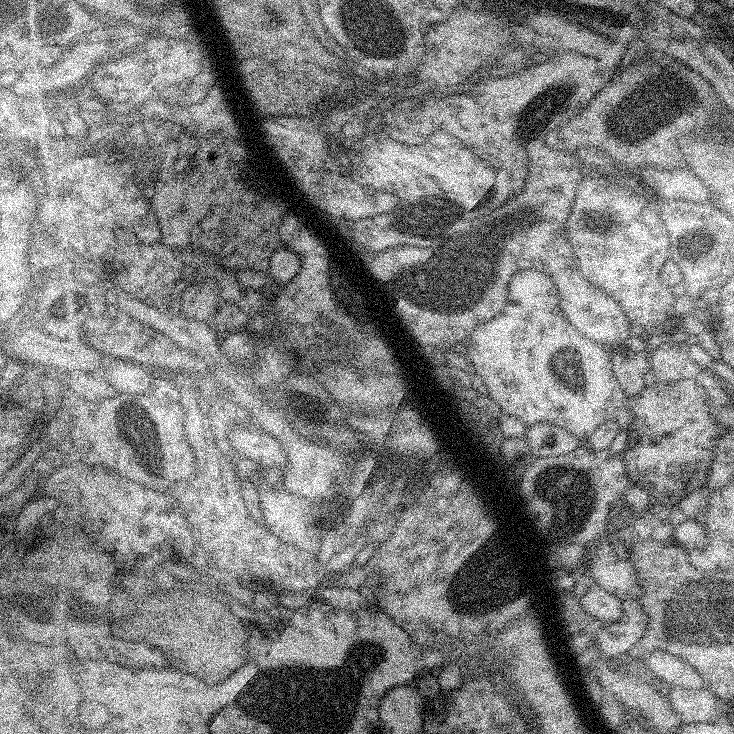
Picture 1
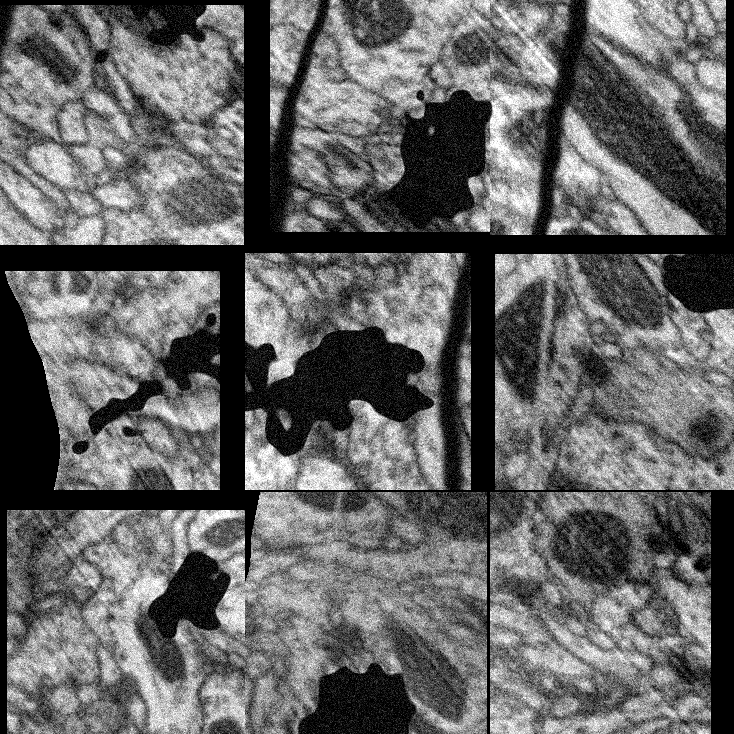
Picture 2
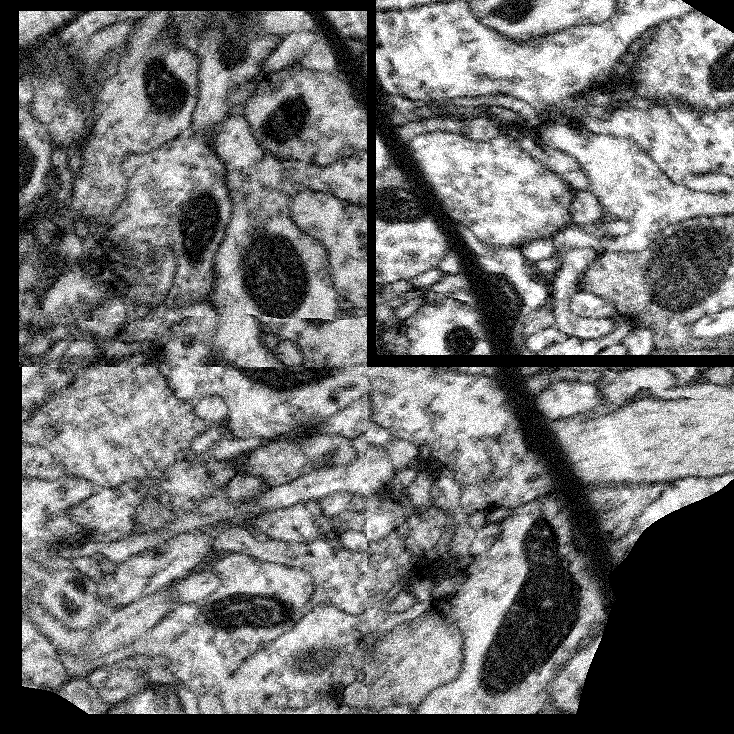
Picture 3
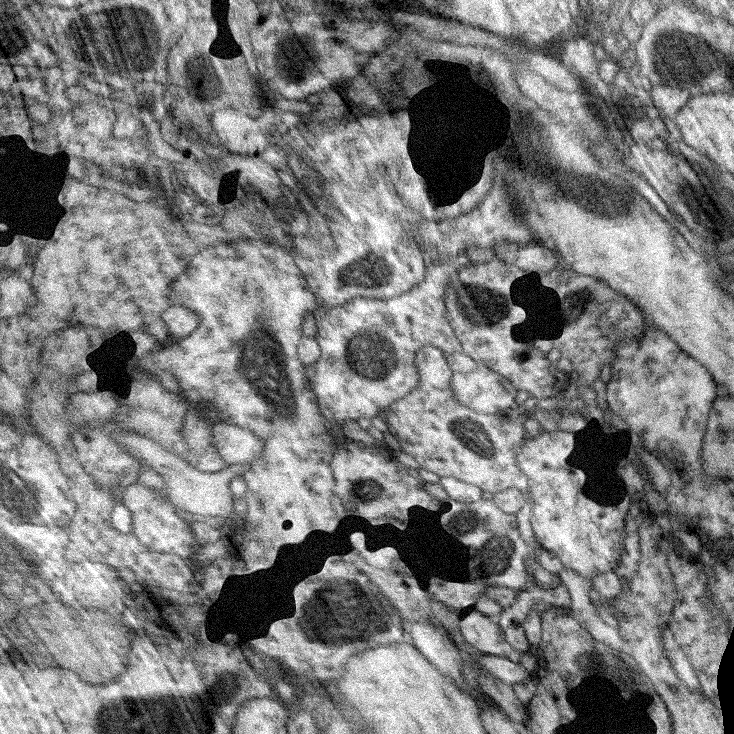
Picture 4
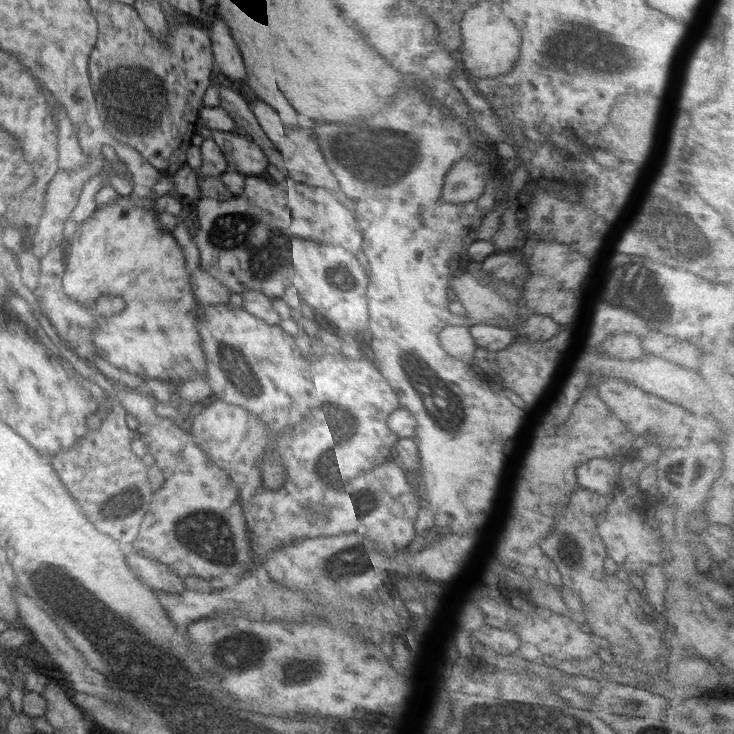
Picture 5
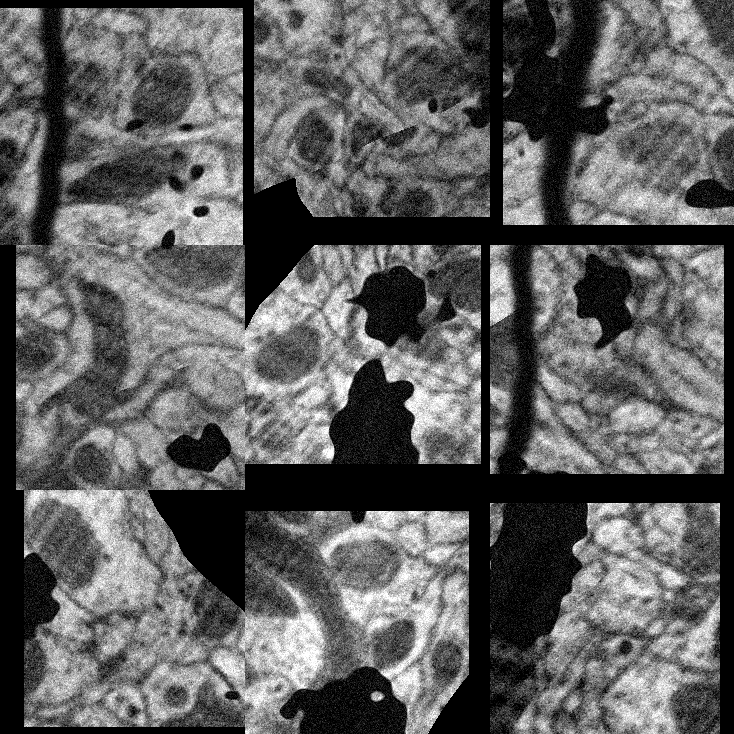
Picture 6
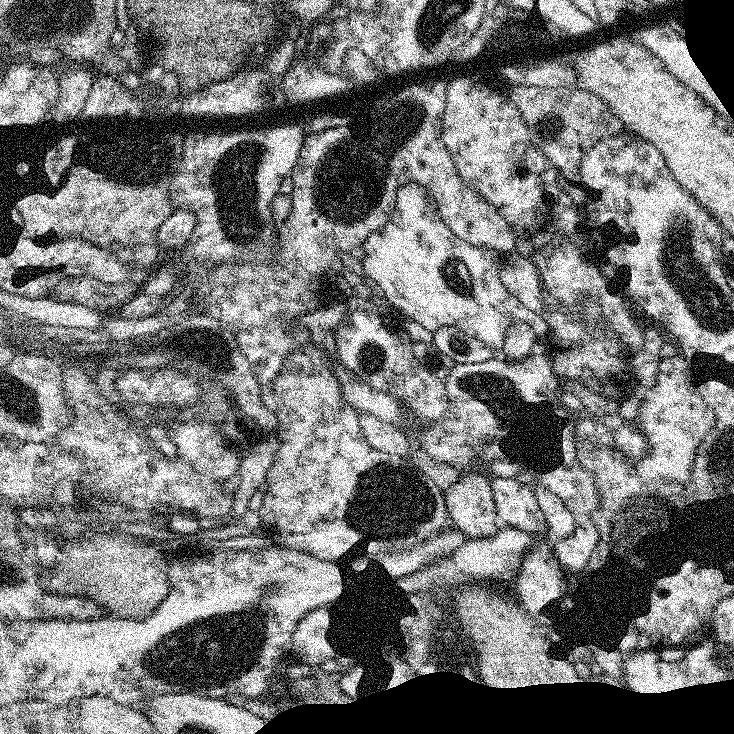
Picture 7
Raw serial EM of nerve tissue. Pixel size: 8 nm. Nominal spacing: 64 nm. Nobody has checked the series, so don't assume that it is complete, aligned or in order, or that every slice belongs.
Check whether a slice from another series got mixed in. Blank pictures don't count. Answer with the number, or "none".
6

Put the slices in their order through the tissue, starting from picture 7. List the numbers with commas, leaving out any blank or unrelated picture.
7, 1, 3, 4, 5, 2

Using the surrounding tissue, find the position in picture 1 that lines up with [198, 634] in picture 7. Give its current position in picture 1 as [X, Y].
[294, 682]

